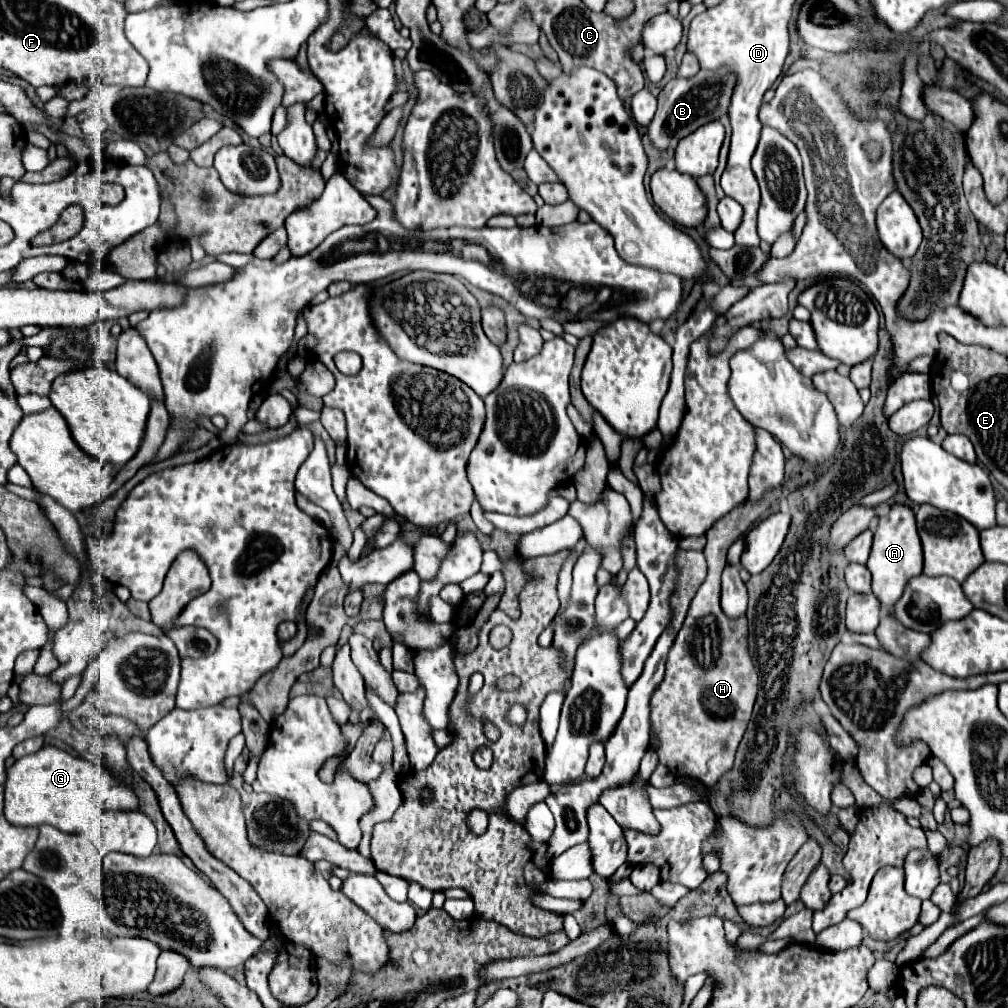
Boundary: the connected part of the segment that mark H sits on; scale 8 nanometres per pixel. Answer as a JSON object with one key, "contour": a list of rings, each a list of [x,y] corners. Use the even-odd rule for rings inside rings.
{"contour":[[[770,492],[764,496],[762,502],[744,502],[742,506],[734,508],[734,512],[728,512],[728,516],[722,516],[708,532],[706,532],[706,548],[704,556],[708,562],[708,576],[704,584],[698,588],[688,616],[684,620],[682,630],[676,634],[674,644],[668,652],[666,660],[666,672],[664,680],[656,686],[656,692],[652,692],[650,700],[650,734],[656,740],[656,754],[660,764],[664,764],[674,776],[688,776],[694,780],[700,780],[706,786],[714,786],[718,778],[732,768],[736,748],[742,740],[742,734],[746,730],[746,724],[752,716],[752,708],[758,694],[758,672],[748,656],[748,626],[746,616],[740,616],[736,620],[724,616],[724,610],[720,608],[720,576],[726,566],[726,552],[730,544],[746,534],[762,514],[770,510],[770,506],[776,504],[780,492]]]}

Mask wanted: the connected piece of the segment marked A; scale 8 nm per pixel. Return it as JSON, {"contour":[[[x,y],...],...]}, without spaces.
{"contour":[[[894,504],[890,506],[887,516],[880,516],[876,532],[874,532],[874,544],[872,552],[868,558],[868,570],[872,572],[872,592],[880,600],[882,608],[894,616],[892,608],[904,594],[904,588],[910,578],[920,576],[922,572],[922,544],[916,532],[916,522],[914,522],[914,512],[904,506],[904,504]]]}

